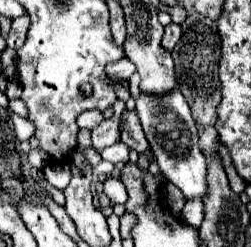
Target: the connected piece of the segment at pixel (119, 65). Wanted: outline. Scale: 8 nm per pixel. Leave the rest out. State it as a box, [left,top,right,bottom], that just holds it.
[105,59,135,81]

